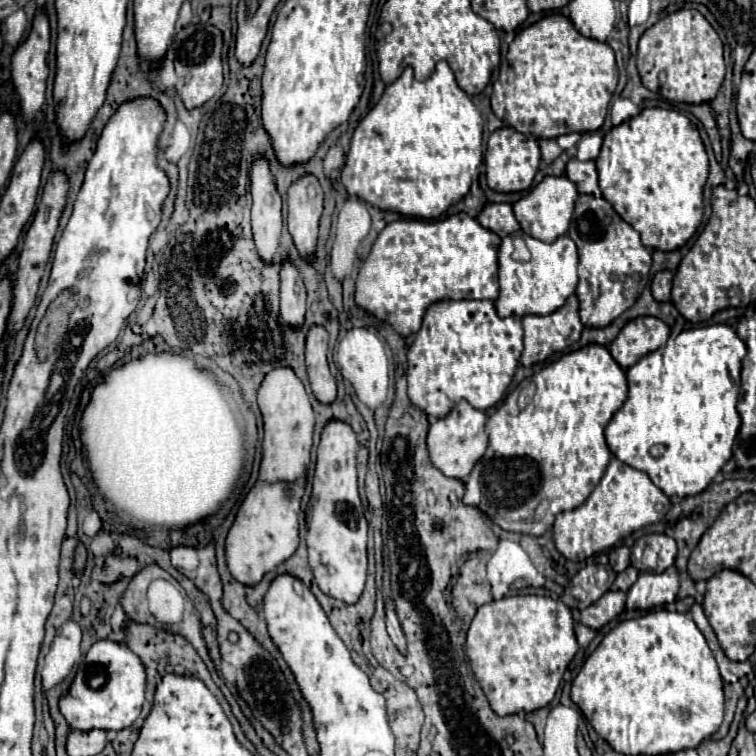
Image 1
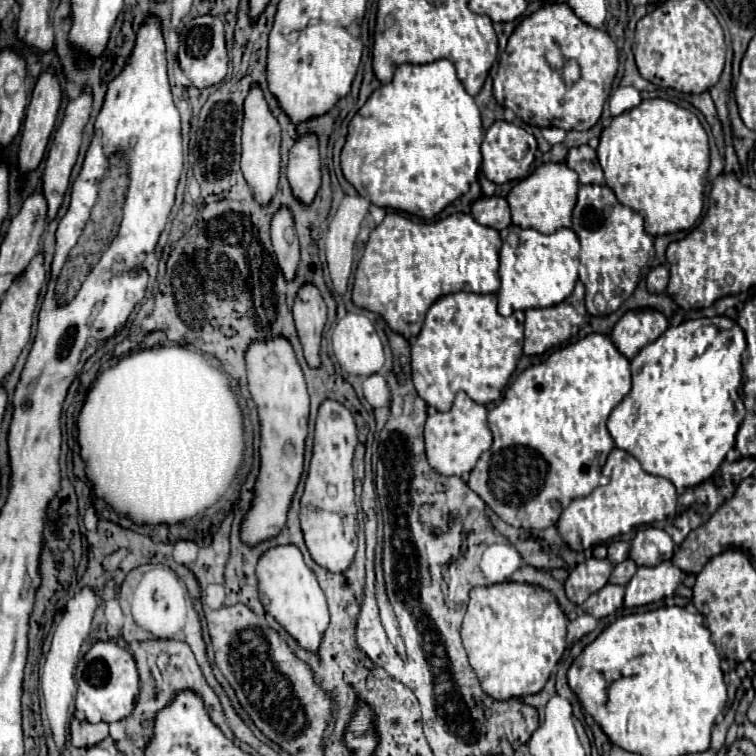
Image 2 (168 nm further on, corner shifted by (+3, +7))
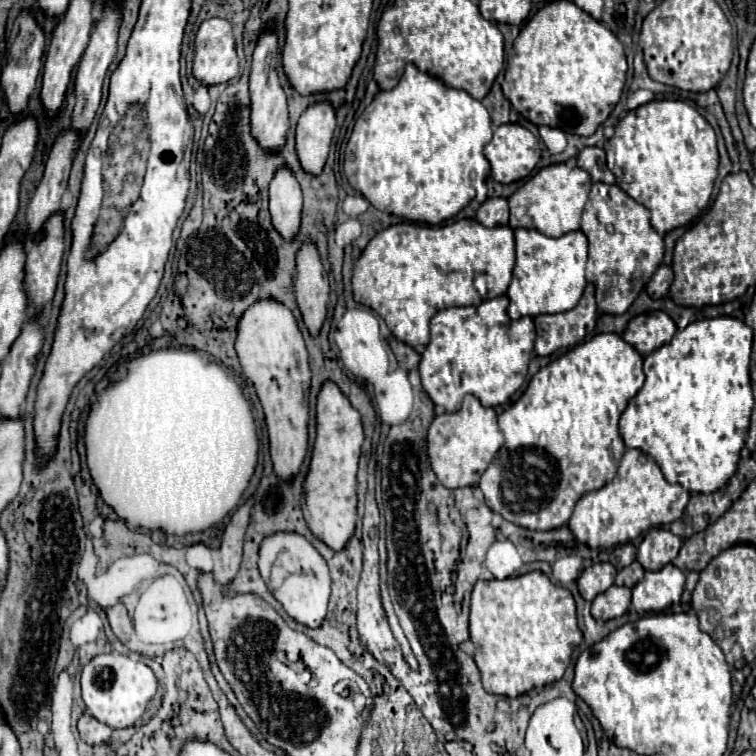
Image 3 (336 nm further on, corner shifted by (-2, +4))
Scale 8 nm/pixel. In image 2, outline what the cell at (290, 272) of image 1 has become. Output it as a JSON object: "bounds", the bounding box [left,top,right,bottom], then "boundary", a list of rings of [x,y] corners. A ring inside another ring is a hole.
{"bounds":[271,210,299,282],"boundary":[[[279,210],[271,220],[271,242],[283,272],[283,278],[291,282],[297,276],[299,266],[299,242],[295,234],[295,224],[289,210]]]}

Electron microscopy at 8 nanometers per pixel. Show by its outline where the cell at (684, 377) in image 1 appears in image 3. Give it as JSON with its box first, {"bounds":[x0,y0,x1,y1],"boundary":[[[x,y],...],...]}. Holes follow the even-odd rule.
{"bounds":[622,317,754,493],"boundary":[[[714,317],[690,323],[676,337],[652,351],[644,359],[644,387],[630,399],[622,413],[622,439],[626,447],[636,447],[660,465],[666,481],[682,485],[692,493],[714,493],[736,473],[740,449],[744,447],[750,413],[754,407],[750,387],[752,329],[734,317]]]}

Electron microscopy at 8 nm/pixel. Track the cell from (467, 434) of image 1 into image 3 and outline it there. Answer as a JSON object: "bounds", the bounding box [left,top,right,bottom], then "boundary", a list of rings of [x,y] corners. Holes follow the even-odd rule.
{"bounds":[428,395,504,489],"boundary":[[[466,395],[462,409],[438,415],[428,429],[428,457],[432,471],[446,489],[478,485],[482,473],[496,457],[504,443],[504,435],[496,423],[496,411],[484,407],[474,395]]]}

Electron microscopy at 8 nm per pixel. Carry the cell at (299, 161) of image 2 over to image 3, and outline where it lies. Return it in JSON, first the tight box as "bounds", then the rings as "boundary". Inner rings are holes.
{"bounds":[296,101,336,173],"boundary":[[[330,101],[308,105],[296,127],[296,151],[300,165],[308,173],[322,173],[326,163],[332,133],[336,127],[336,111]]]}

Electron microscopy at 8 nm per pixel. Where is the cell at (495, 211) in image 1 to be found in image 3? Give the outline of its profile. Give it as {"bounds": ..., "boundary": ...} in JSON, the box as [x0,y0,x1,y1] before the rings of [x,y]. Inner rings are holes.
{"bounds":[476,197,508,227],"boundary":[[[502,197],[486,199],[476,211],[476,221],[484,227],[508,225],[508,201]]]}

